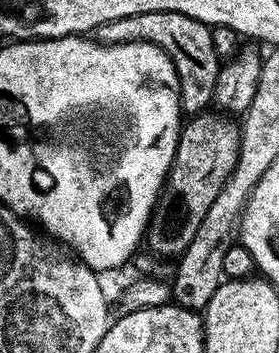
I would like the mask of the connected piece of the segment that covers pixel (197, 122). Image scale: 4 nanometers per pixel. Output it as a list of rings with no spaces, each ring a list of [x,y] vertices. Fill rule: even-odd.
[[[220,112],[209,113],[192,115],[182,125],[173,167],[165,178],[161,197],[153,205],[153,215],[149,217],[149,229],[145,231],[144,241],[147,246],[149,242],[150,248],[157,253],[154,255],[165,260],[176,259],[191,244],[207,210],[236,165],[241,134],[238,123]]]

